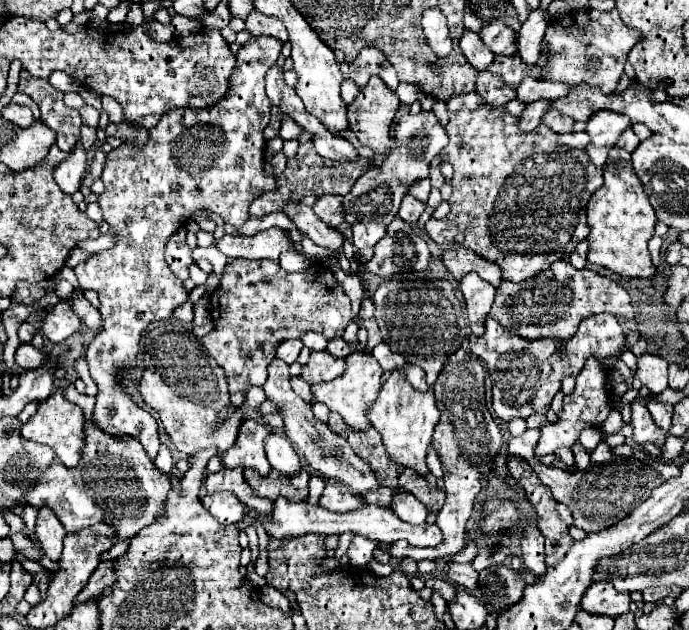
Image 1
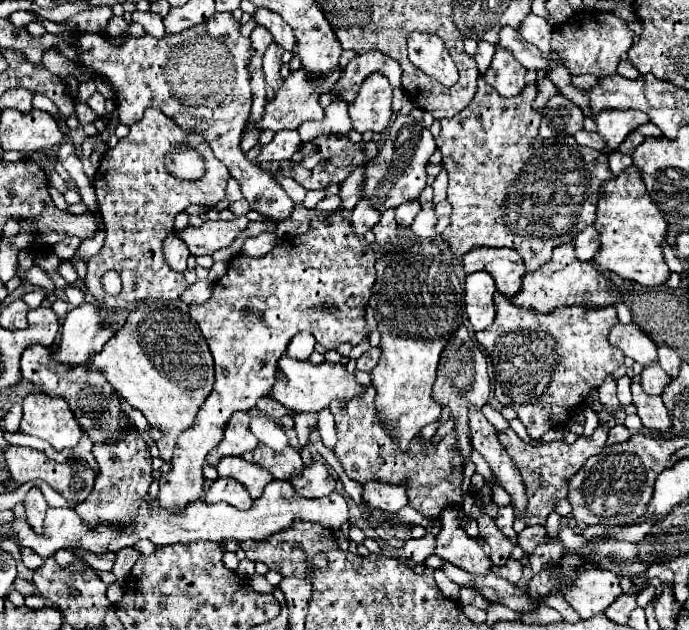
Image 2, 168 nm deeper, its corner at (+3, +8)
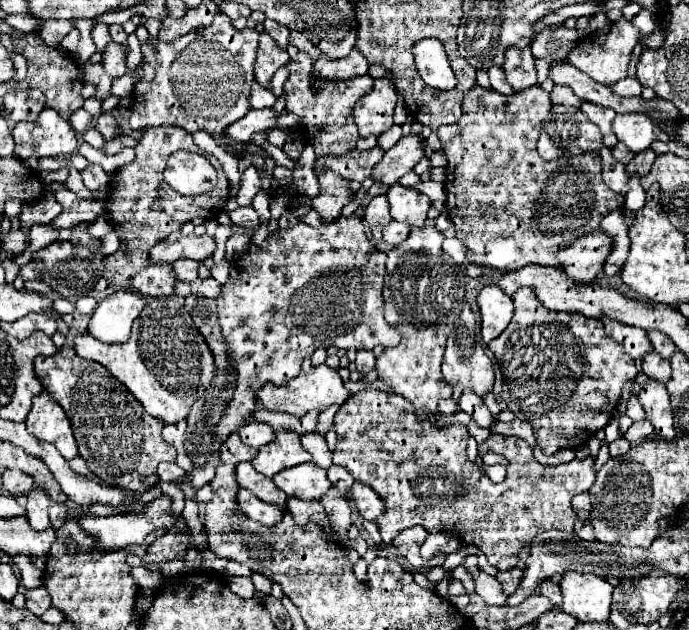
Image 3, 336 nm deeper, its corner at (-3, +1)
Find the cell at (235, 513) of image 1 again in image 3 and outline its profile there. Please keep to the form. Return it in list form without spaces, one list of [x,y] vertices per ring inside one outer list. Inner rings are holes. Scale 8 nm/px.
[[[239,489],[239,495],[237,495],[237,501],[239,501],[239,509],[245,517],[249,519],[255,519],[267,527],[279,523],[285,515],[285,509],[283,507],[277,507],[277,505],[269,505],[261,499],[257,499],[251,491],[247,489]]]

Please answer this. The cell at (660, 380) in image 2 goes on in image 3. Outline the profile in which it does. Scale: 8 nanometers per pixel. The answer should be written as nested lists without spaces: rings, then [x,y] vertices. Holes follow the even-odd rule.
[[[651,351],[649,355],[645,355],[645,359],[641,359],[643,363],[643,373],[649,379],[657,379],[661,383],[667,383],[671,377],[671,367],[669,367],[669,359],[661,359],[655,351]]]

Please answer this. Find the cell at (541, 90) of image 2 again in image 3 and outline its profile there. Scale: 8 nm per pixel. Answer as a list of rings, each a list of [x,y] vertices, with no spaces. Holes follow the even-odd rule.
[[[555,85],[553,91],[551,91],[551,103],[553,103],[553,105],[571,105],[571,107],[579,107],[579,105],[581,105],[581,99],[577,99],[577,97],[573,95],[573,91],[569,91],[569,87]]]

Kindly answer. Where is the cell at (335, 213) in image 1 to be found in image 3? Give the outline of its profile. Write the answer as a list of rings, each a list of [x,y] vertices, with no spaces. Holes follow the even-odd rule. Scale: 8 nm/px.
[[[421,135],[401,137],[397,145],[385,153],[383,161],[373,169],[371,177],[375,177],[375,181],[383,181],[385,185],[397,183],[399,177],[409,173],[425,157],[421,143],[425,143],[425,137]]]

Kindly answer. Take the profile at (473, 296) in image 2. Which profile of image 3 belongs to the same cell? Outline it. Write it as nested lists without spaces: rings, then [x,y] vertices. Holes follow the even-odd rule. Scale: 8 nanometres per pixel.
[[[489,285],[479,293],[479,311],[481,311],[481,335],[489,343],[503,333],[513,317],[513,299],[505,295],[497,285]]]

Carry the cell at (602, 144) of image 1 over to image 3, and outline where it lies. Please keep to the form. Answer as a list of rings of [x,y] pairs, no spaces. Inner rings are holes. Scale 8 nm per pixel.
[[[629,113],[629,115],[617,115],[613,121],[613,131],[621,143],[625,143],[631,151],[643,151],[649,149],[649,145],[657,139],[669,141],[669,135],[657,127],[651,119],[645,119],[641,113]]]

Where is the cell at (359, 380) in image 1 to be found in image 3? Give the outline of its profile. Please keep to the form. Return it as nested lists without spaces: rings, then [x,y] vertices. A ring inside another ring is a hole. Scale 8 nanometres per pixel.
[[[305,359],[301,365],[301,373],[293,379],[289,379],[287,385],[275,385],[275,383],[267,383],[265,389],[261,393],[257,393],[257,401],[261,401],[261,405],[269,411],[285,411],[289,415],[295,417],[303,417],[305,413],[317,409],[317,411],[325,411],[331,405],[341,405],[345,403],[345,399],[349,399],[349,391],[343,387],[343,381],[339,377],[339,373],[335,369],[329,369],[327,365],[319,365],[319,367],[311,367],[311,361]]]

